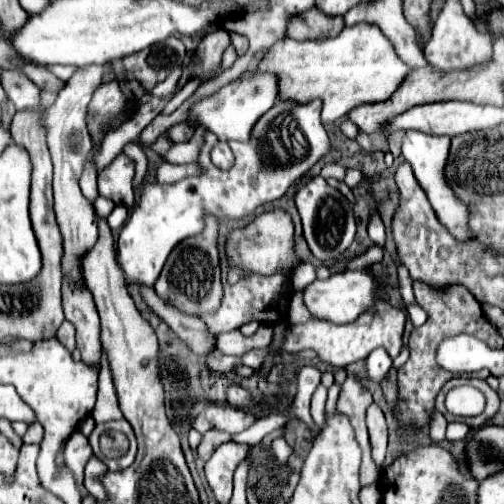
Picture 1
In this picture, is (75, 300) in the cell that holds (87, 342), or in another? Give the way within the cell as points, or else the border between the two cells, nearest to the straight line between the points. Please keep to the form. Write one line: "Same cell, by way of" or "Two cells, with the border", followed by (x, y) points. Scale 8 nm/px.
Same cell, by way of (92, 319)

